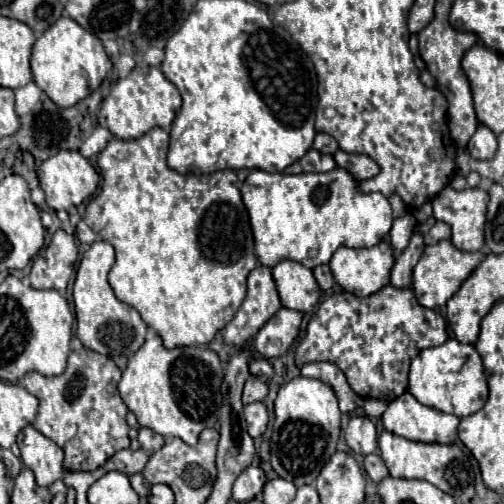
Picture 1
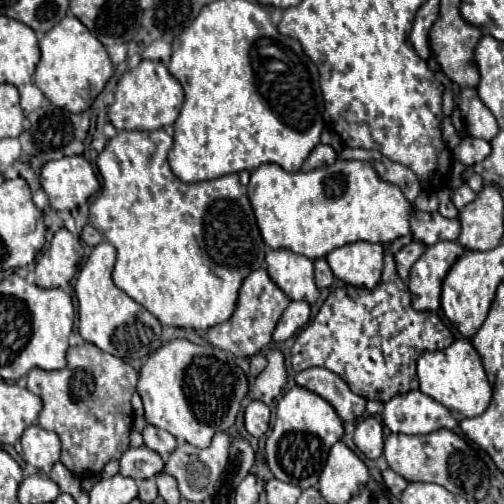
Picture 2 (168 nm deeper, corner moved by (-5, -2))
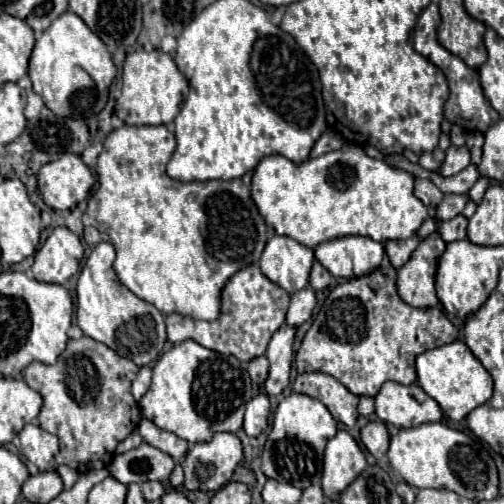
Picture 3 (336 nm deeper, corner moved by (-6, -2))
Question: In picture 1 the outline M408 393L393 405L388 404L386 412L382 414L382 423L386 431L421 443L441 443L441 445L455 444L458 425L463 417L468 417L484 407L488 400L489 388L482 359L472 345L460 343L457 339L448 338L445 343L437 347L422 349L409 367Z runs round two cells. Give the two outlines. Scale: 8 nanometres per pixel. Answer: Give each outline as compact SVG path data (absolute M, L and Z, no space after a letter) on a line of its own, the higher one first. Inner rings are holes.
M448 338L442 345L428 347L418 353L409 367L407 390L420 403L456 415L460 420L482 409L489 395L484 364L478 351L455 338Z
M406 393L382 414L386 431L421 443L455 444L460 418L417 401Z

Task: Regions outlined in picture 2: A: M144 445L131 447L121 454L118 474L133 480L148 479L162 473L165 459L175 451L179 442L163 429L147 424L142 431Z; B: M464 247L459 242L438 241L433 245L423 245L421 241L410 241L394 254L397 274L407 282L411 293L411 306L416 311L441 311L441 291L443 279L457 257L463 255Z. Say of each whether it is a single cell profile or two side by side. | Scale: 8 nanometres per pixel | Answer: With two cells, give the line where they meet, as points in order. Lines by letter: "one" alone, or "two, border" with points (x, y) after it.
A: two, border (144, 444), (155, 450), (164, 459)
B: two, border (426, 246), (410, 267), (407, 282)

